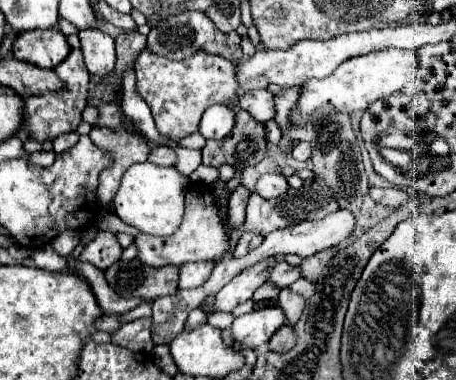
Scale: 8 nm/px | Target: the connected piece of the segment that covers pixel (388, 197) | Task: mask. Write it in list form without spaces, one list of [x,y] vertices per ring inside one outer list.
[[[389,187],[389,189],[371,189],[371,197],[377,203],[381,203],[385,207],[391,207],[391,209],[395,209],[395,207],[399,207],[399,205],[409,201],[409,195],[405,195],[401,189],[395,189],[395,187]]]

